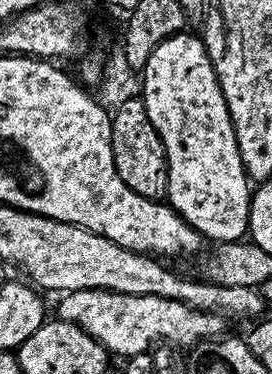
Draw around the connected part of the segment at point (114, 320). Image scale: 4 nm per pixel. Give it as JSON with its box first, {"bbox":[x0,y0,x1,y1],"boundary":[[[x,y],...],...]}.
{"bbox":[57,288,225,358],"boundary":[[[86,288],[85,290],[77,290],[76,292],[68,292],[66,294],[60,295],[59,300],[59,312],[57,312],[58,319],[69,322],[70,324],[75,324],[79,328],[83,328],[91,337],[93,337],[97,342],[101,342],[103,347],[107,349],[108,353],[114,354],[115,352],[120,358],[126,358],[132,356],[133,354],[141,354],[142,352],[148,351],[152,347],[151,340],[159,340],[155,342],[162,342],[167,346],[176,346],[175,344],[180,344],[183,350],[190,349],[192,346],[199,343],[200,340],[209,340],[217,336],[224,335],[225,328],[223,328],[223,323],[225,323],[224,317],[217,312],[202,312],[196,308],[191,308],[185,302],[177,302],[176,300],[170,300],[169,298],[161,298],[160,296],[150,296],[149,294],[125,294],[124,292],[111,292],[107,288]]]}

